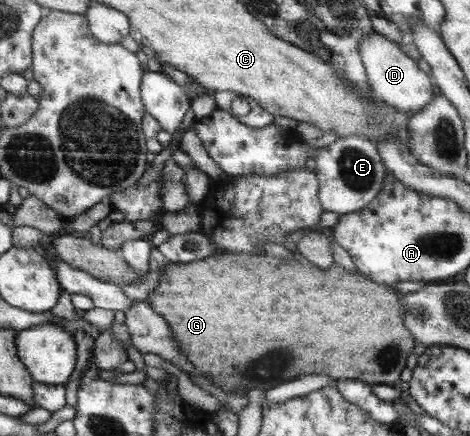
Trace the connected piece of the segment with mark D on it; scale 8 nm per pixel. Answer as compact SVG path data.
M373 29L371 35L363 35L360 44L361 58L368 70L368 82L372 86L376 97L404 112L409 117L421 111L433 100L433 84L431 78L419 69L418 62L404 54L395 41Z

